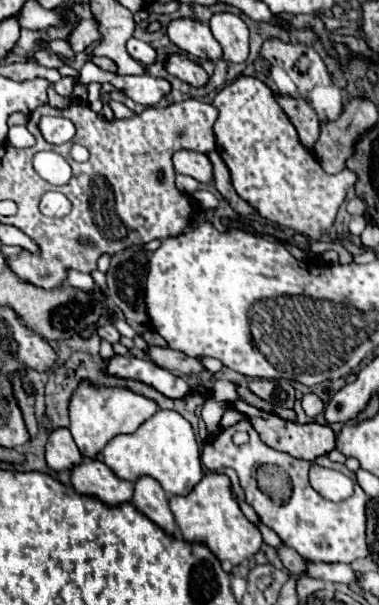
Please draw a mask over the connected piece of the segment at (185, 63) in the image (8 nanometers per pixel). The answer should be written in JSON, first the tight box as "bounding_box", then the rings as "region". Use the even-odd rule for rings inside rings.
{"bounding_box":[164,52,208,86],"region":[[[168,52],[164,68],[168,74],[172,74],[192,86],[204,86],[208,80],[206,70],[200,64],[196,64],[188,54],[182,54],[182,52]]]}

